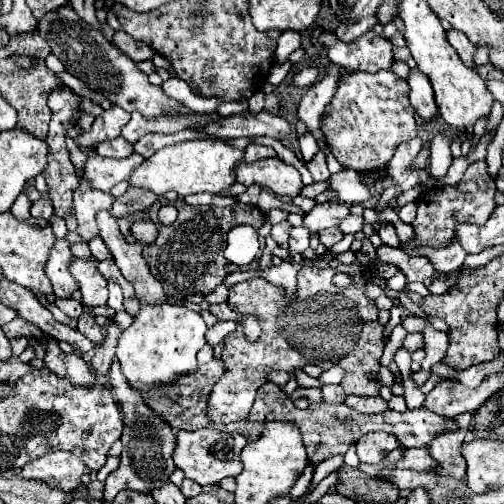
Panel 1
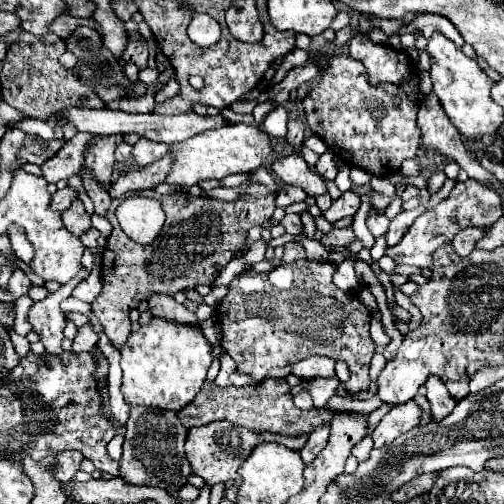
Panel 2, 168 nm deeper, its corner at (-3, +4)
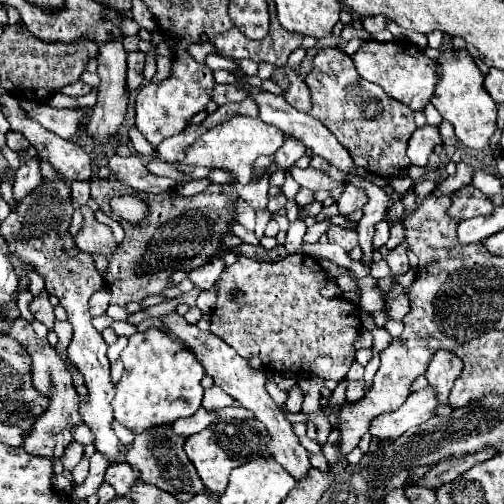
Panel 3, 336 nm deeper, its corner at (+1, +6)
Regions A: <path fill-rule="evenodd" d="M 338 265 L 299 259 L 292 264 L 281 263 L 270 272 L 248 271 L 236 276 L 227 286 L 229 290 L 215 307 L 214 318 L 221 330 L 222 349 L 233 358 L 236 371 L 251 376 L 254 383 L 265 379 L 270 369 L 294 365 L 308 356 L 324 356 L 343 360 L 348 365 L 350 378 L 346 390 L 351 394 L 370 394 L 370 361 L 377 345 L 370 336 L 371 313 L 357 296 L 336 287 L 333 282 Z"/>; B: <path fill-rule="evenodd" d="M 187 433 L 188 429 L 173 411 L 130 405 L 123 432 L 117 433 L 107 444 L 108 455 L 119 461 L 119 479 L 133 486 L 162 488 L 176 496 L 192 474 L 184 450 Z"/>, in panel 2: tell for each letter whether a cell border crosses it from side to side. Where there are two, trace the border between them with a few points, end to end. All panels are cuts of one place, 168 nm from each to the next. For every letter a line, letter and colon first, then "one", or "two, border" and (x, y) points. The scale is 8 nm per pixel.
A: one
B: two, border (123, 432), (124, 439), (122, 441), (122, 453), (119, 461)

